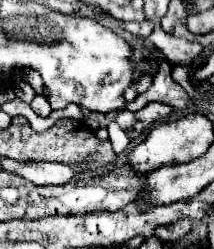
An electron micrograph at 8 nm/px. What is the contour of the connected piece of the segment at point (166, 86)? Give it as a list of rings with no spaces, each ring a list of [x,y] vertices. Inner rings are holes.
[[[160,63],[158,73],[154,75],[154,81],[152,81],[152,87],[150,87],[146,93],[138,95],[136,101],[128,103],[126,107],[128,107],[130,111],[138,111],[138,109],[146,107],[148,103],[154,103],[154,101],[156,101],[156,103],[164,103],[164,105],[170,105],[170,107],[182,109],[182,111],[186,111],[186,109],[198,109],[198,107],[190,101],[188,93],[184,93],[182,87],[172,81],[170,69],[172,69],[170,63]]]

